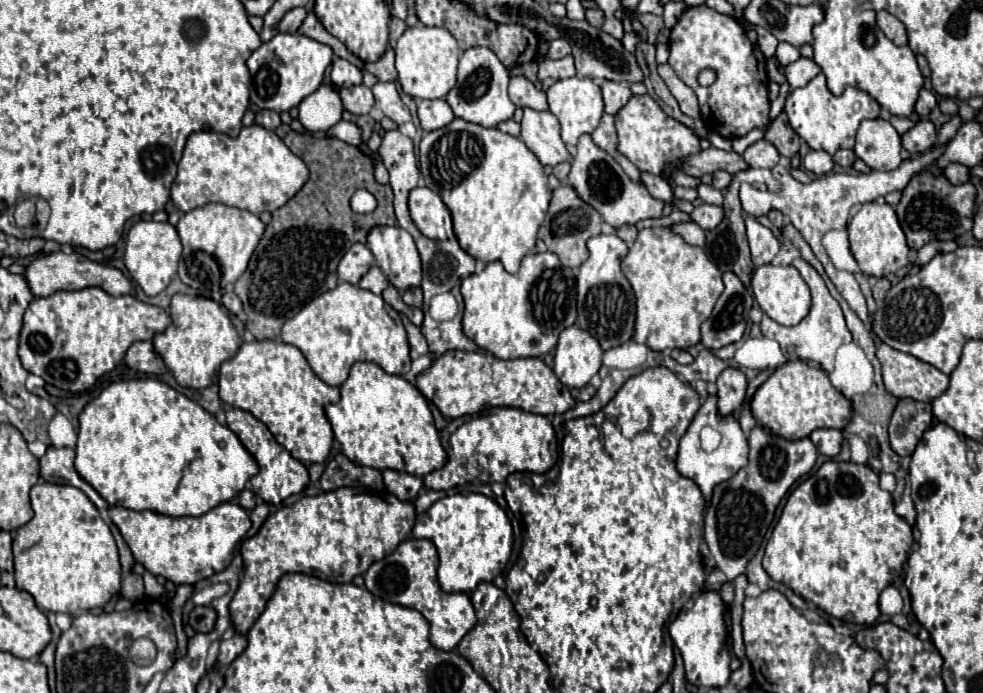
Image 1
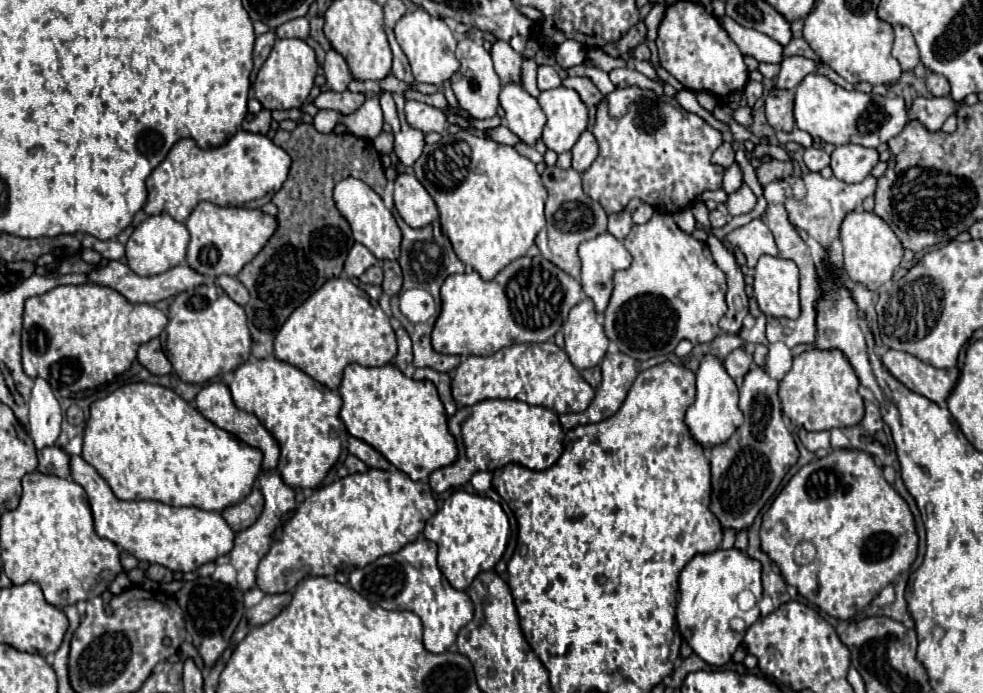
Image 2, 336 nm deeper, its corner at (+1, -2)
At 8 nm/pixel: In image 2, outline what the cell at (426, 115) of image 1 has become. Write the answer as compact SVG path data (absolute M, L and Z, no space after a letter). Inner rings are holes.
M406 99L404 113L406 113L408 125L414 127L414 129L420 129L424 133L432 133L432 131L442 133L448 125L448 119L440 109L436 109L432 105L426 105L422 101Z

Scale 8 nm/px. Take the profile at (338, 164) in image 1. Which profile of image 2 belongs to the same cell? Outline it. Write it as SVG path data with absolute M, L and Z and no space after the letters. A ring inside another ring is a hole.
M298 123L294 131L278 129L274 143L292 159L286 183L272 197L272 203L278 207L278 229L268 245L236 275L250 291L250 301L244 309L252 335L252 355L256 359L272 357L274 337L288 315L320 289L324 281L336 279L342 273L354 239L348 221L334 205L334 185L344 177L356 177L368 183L378 195L386 187L380 155L368 139L352 133L324 135L310 123Z

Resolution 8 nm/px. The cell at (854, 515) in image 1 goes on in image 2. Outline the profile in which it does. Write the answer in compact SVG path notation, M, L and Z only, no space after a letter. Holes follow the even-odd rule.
M836 449L822 459L812 459L804 465L776 495L770 509L762 517L760 527L762 551L780 567L788 585L796 587L802 597L814 603L820 611L836 619L850 619L864 609L888 583L902 571L908 571L916 559L918 535L908 503L884 479L882 467L858 449ZM800 541L810 541L816 547L816 559L810 565L794 563L794 547Z

